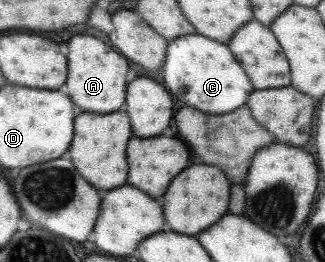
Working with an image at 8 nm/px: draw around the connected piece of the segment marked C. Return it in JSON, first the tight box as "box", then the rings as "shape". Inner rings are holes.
{"box":[162,34,254,114],"shape":[[[188,34],[174,38],[172,42],[167,41],[167,46],[166,60],[162,66],[162,82],[168,88],[168,92],[186,106],[192,106],[196,110],[202,108],[202,112],[210,114],[232,112],[238,106],[242,106],[248,94],[254,90],[250,86],[248,76],[224,44],[204,38],[200,34]]]}

